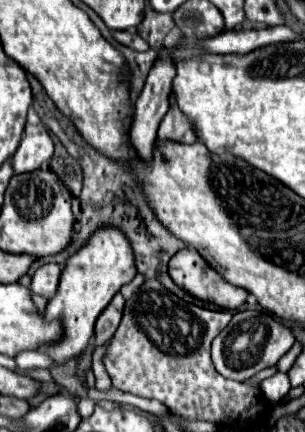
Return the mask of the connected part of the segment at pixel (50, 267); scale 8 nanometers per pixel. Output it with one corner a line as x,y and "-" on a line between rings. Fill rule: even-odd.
44,264
40,266
34,276
32,276
32,284
30,290
34,294
42,294
46,298
52,298
56,294
58,282
60,282
60,266
58,264

